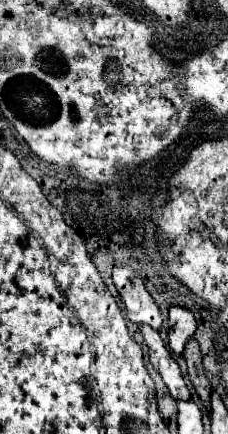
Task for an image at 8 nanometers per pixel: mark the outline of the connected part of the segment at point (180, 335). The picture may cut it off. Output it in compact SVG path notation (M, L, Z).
M172 305L168 311L170 319L170 331L168 331L168 343L174 353L182 353L186 341L194 335L196 331L196 321L194 315L180 305Z

